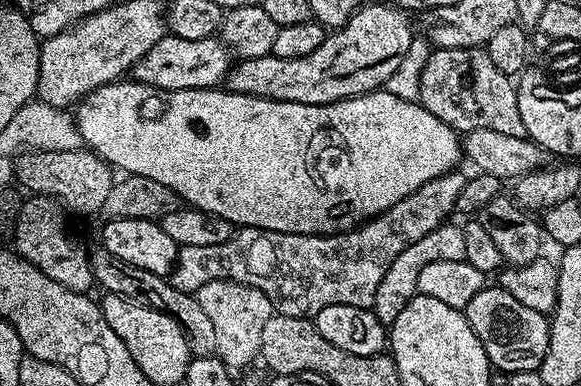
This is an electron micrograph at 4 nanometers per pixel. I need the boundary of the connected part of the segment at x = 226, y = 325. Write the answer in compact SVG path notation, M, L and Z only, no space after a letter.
M218 279L201 285L194 296L213 325L217 336L217 357L225 366L232 369L247 367L254 359L260 358L261 332L273 313L269 297L265 297L261 289L253 289L237 281Z

